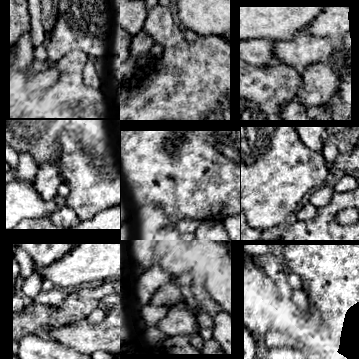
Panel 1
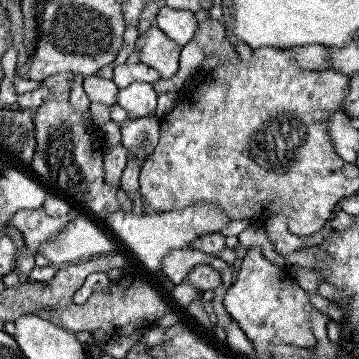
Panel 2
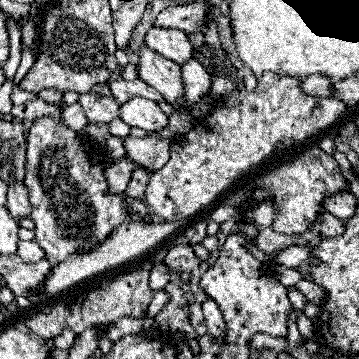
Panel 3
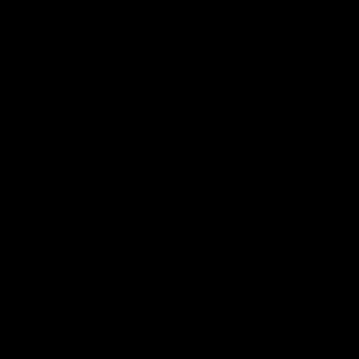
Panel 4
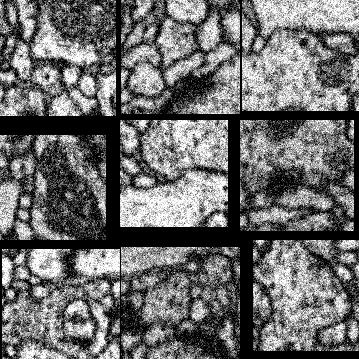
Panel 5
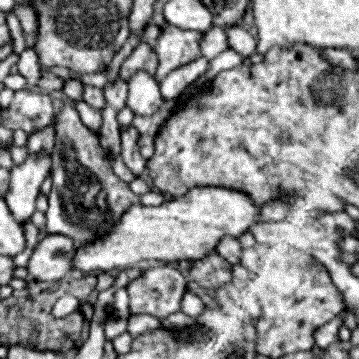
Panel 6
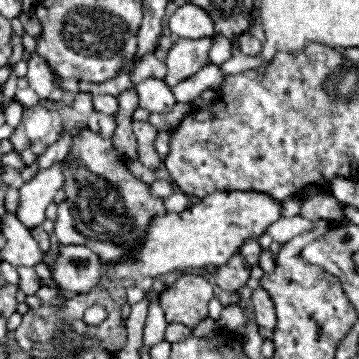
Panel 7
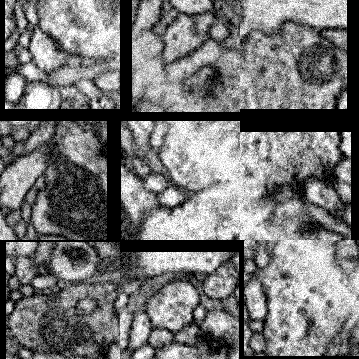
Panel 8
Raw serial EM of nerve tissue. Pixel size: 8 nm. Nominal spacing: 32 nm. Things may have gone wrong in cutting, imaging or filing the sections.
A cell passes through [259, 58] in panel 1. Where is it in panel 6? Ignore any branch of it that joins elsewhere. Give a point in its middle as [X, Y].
[338, 57]

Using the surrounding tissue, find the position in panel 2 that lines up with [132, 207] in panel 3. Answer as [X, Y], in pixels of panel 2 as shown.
[127, 197]

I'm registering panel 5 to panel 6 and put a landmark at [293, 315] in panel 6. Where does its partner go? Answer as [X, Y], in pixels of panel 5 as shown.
[301, 315]

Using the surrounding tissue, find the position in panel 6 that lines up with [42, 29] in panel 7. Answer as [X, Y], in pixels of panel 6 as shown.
[36, 20]

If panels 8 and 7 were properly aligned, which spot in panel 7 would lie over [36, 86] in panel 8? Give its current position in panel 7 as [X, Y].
[36, 111]

